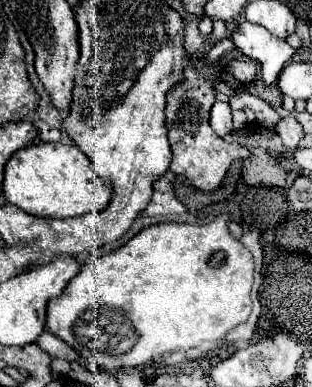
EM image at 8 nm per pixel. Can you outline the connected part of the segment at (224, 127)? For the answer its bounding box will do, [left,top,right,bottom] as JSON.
[211,102,233,136]

